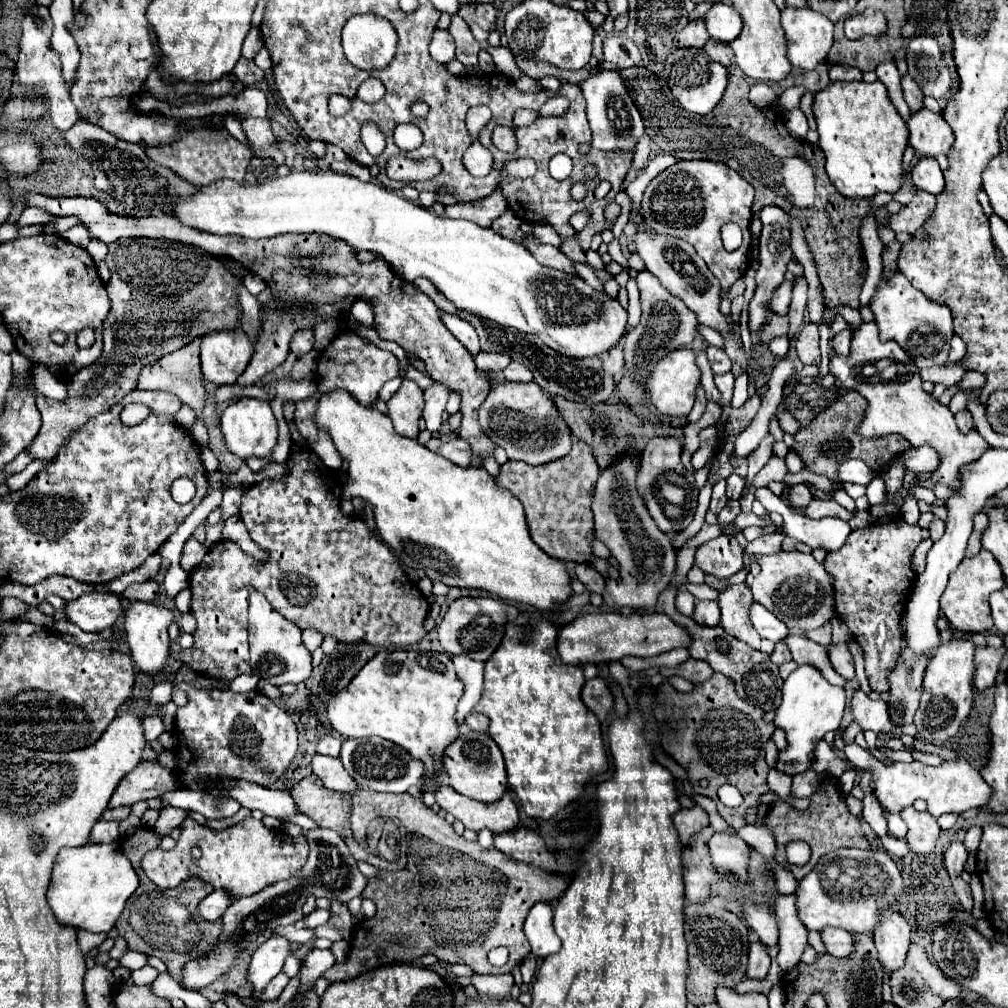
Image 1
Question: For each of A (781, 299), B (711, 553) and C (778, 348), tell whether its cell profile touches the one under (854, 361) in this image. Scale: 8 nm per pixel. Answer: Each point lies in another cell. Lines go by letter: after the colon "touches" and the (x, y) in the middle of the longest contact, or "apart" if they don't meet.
A: apart
B: apart
C: apart

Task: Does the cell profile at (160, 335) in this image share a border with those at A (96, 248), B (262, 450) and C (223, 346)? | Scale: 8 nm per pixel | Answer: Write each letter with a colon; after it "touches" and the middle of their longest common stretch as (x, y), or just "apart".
A: touches (107, 253)
B: apart
C: touches (220, 330)

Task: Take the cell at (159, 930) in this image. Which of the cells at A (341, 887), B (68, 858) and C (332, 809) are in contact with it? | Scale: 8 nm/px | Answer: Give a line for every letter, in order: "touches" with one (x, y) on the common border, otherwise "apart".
A: touches (183, 963)
B: touches (136, 875)
C: apart

